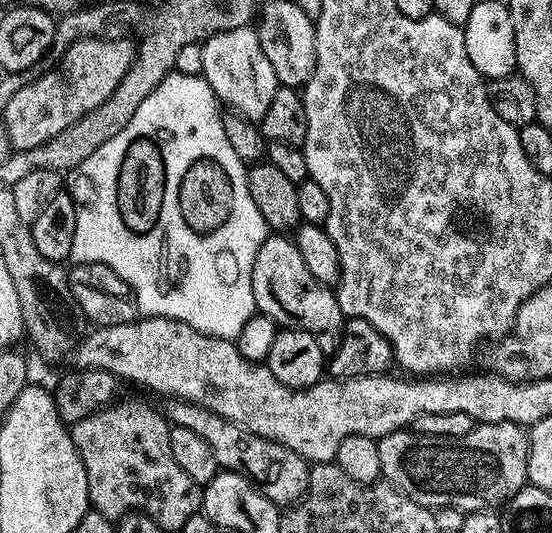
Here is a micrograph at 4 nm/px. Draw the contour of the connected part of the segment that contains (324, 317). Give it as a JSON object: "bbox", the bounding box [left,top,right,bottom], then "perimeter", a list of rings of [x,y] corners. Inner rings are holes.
{"bbox":[252,235,346,355],"perimeter":[[[269,235],[262,243],[262,247],[258,247],[258,255],[252,259],[252,300],[259,312],[276,320],[277,326],[301,329],[314,335],[314,343],[318,343],[318,347],[322,347],[325,355],[338,351],[338,347],[342,343],[342,331],[346,320],[344,312],[342,307],[338,307],[335,292],[329,286],[318,283],[318,279],[314,279],[314,275],[310,275],[302,255],[298,255],[295,240],[284,235]]]}

